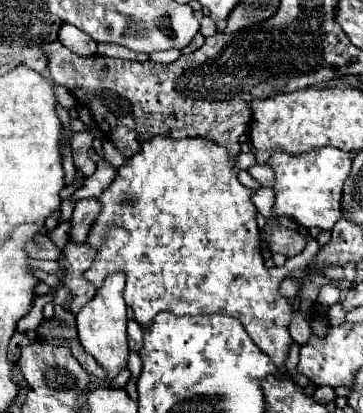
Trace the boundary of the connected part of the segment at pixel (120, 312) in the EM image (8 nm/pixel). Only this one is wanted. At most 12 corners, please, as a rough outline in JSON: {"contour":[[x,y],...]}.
{"contour":[[125,275],[77,313],[83,349],[107,381],[127,367]]}

